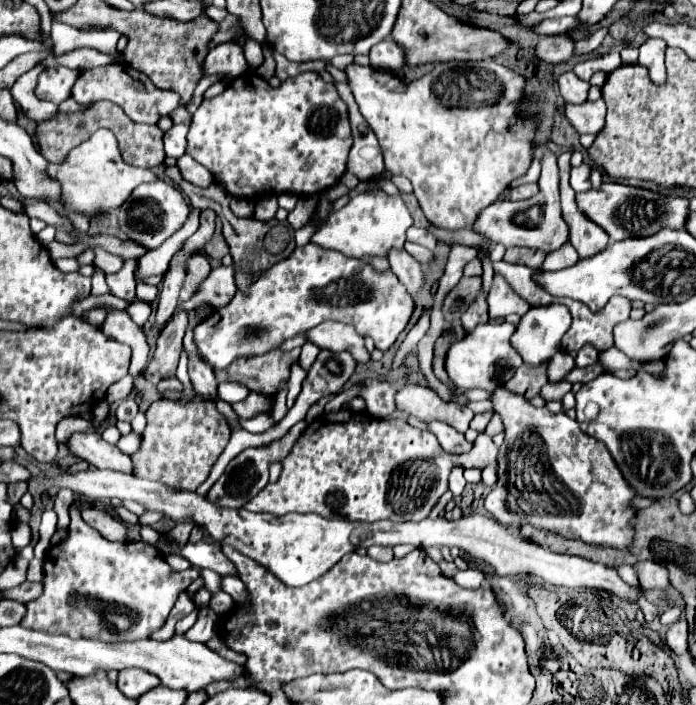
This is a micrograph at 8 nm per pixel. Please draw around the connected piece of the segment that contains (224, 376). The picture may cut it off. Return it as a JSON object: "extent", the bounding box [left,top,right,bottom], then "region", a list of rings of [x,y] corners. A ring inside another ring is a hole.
{"extent":[213,349,301,399],"region":[[[301,349],[293,351],[269,351],[265,355],[255,355],[253,359],[237,359],[229,371],[213,371],[217,383],[237,381],[245,385],[249,391],[255,391],[267,399],[273,399],[281,383],[289,379],[289,367],[299,359]]]}

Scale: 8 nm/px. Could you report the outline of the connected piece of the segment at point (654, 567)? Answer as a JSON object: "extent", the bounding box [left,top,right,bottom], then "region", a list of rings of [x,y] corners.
{"extent":[633,561,669,591],"region":[[[647,561],[647,563],[637,563],[633,567],[637,571],[637,579],[639,579],[639,585],[643,589],[647,589],[647,591],[651,591],[651,589],[665,591],[669,587],[667,569],[663,565],[653,563],[653,561]]]}

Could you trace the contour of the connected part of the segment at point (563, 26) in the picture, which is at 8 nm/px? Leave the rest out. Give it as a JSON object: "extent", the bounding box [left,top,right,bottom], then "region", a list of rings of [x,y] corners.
{"extent":[531,17,577,35],"region":[[[561,17],[561,19],[543,19],[535,23],[531,29],[537,35],[561,35],[567,29],[573,29],[577,25],[577,17]]]}

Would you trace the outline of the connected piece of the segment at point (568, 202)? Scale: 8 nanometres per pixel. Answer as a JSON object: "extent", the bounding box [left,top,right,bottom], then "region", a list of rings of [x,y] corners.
{"extent":[557,151,609,259],"region":[[[565,151],[557,157],[557,165],[561,171],[561,209],[563,219],[569,223],[571,229],[571,245],[579,253],[579,259],[587,259],[591,255],[601,253],[609,245],[609,235],[579,213],[575,205],[575,193],[569,187],[569,171],[571,171],[569,157],[571,151]]]}

